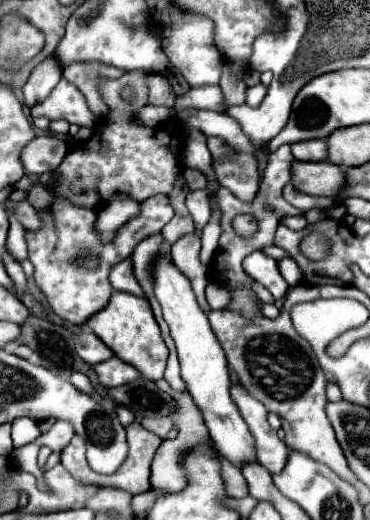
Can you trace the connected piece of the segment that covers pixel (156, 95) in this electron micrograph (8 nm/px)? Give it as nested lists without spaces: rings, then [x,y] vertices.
[[[151,74],[147,84],[149,84],[149,102],[155,106],[169,106],[171,116],[175,116],[171,84],[167,82],[167,78],[163,74]]]

